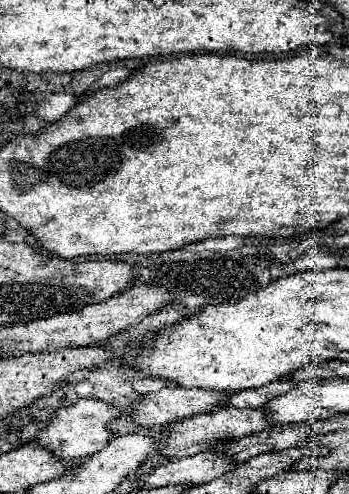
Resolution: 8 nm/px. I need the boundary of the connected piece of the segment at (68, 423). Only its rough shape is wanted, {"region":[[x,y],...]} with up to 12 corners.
{"region":[[101,400],[59,408],[35,444],[61,462],[93,456],[121,412]]}

